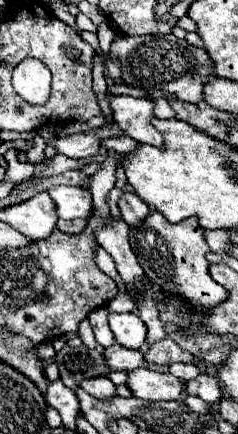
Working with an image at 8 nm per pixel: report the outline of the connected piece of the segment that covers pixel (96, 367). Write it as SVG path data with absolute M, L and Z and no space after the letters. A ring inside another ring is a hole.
M66 344L60 352L56 352L54 360L60 366L60 380L74 390L80 388L82 380L108 376L110 372L102 350L90 350L86 346L72 348Z

